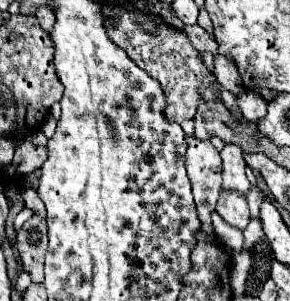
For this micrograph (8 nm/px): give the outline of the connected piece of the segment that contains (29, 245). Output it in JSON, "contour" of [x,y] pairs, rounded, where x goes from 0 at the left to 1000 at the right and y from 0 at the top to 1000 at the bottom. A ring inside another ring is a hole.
{"contour":[[[121,628],[79,635],[86,688],[114,694],[121,714],[59,767],[59,834],[72,900],[107,914],[107,940],[148,940],[148,854],[162,827],[162,748],[155,748],[155,688]]]}

